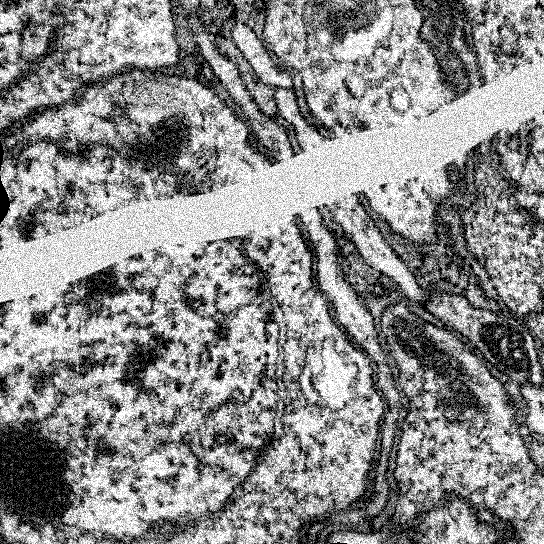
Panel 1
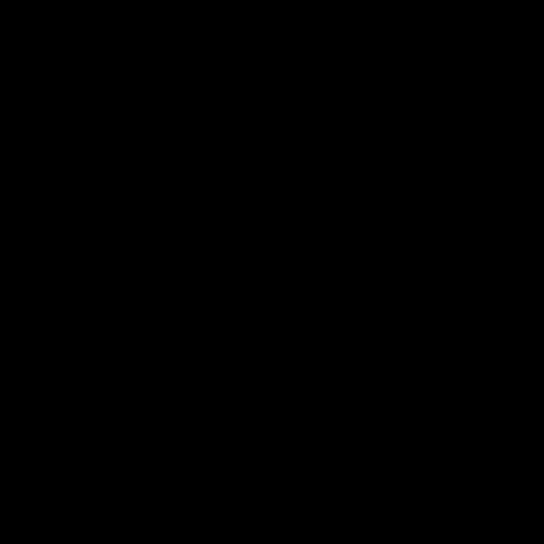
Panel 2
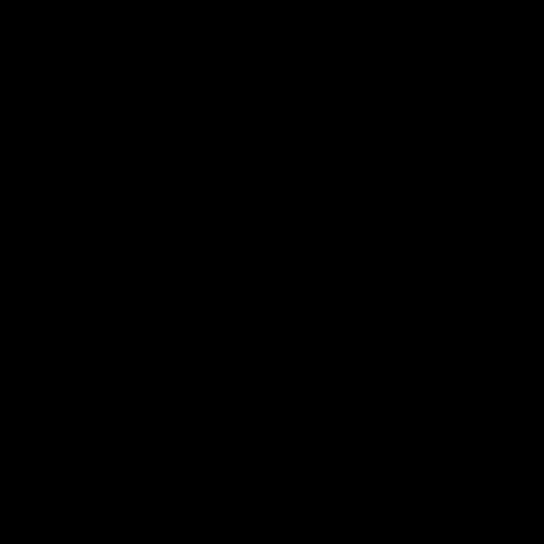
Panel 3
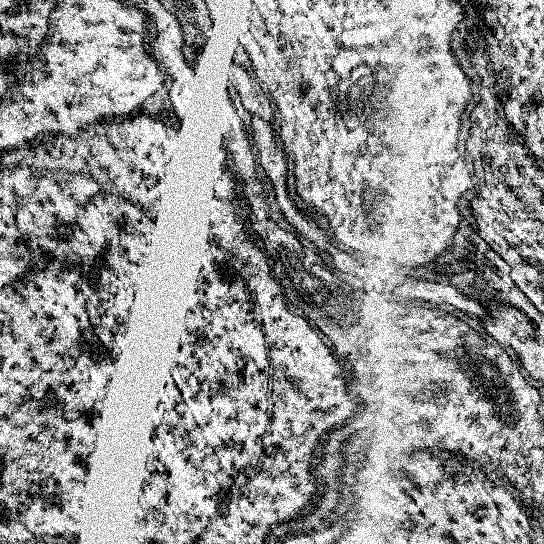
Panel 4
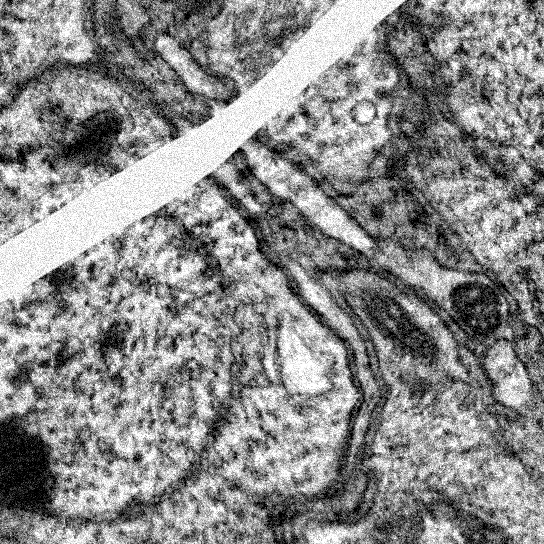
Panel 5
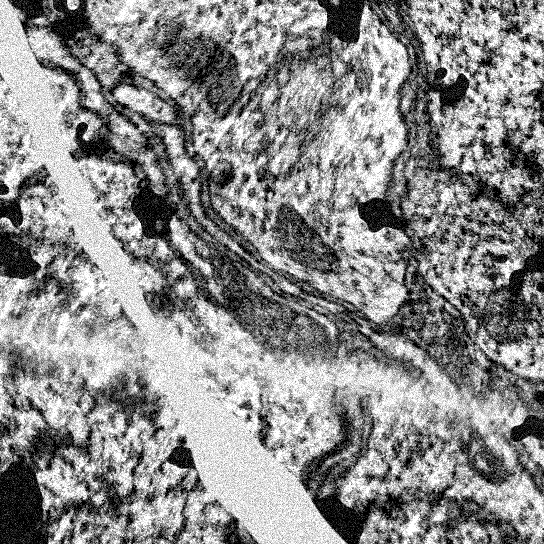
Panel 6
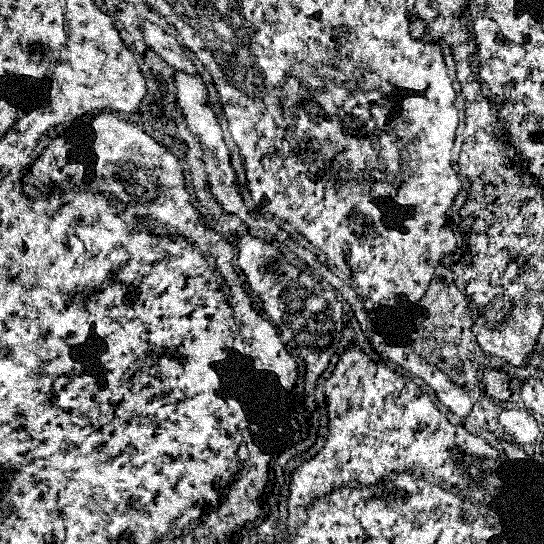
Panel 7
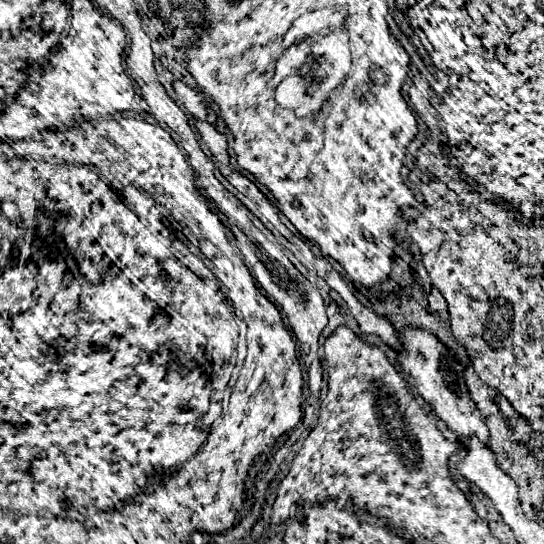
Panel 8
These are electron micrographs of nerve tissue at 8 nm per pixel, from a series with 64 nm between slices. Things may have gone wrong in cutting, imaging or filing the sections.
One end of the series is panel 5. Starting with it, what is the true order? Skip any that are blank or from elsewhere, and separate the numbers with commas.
5, 1, 8, 4, 6, 7

